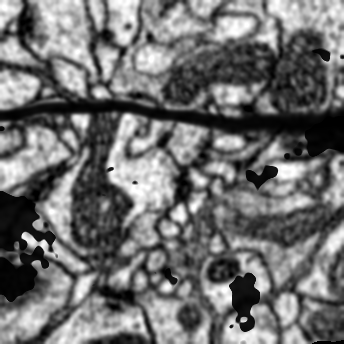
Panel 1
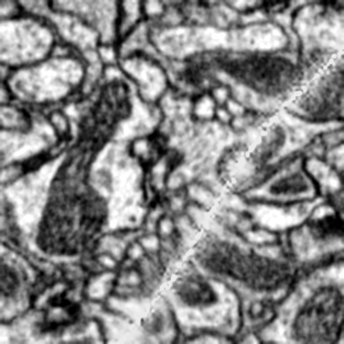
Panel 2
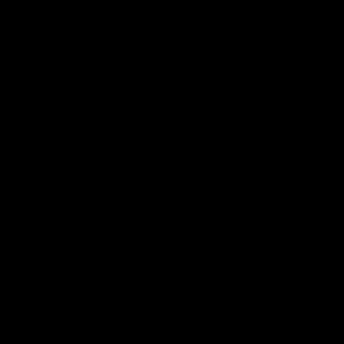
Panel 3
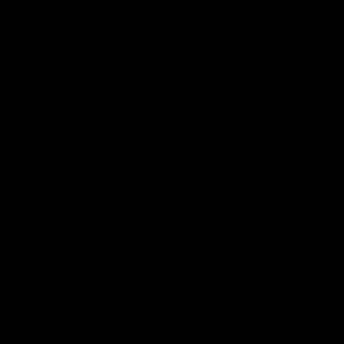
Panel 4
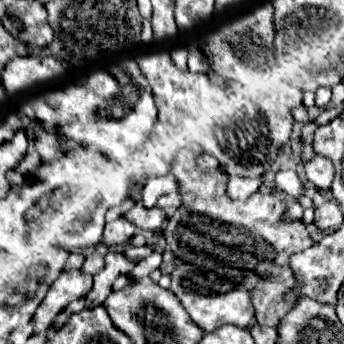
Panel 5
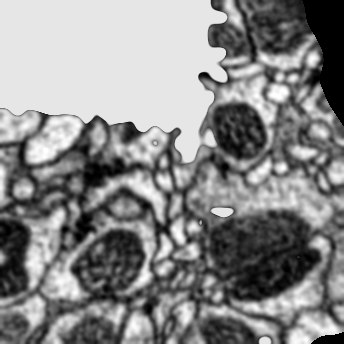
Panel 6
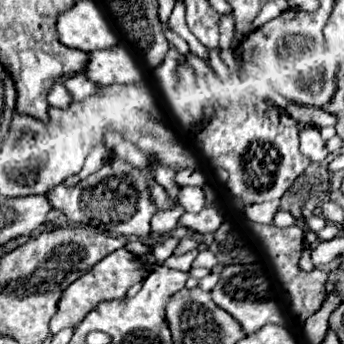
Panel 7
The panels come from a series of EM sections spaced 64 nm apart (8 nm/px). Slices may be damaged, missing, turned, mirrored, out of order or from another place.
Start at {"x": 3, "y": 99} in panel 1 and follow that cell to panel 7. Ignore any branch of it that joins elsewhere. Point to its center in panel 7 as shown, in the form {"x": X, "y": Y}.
{"x": 92, "y": 25}

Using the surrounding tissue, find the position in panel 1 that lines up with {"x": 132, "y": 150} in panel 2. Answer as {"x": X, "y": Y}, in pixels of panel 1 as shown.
{"x": 141, "y": 139}

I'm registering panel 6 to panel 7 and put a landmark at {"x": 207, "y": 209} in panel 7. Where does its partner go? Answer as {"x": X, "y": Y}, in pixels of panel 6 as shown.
{"x": 189, "y": 242}

